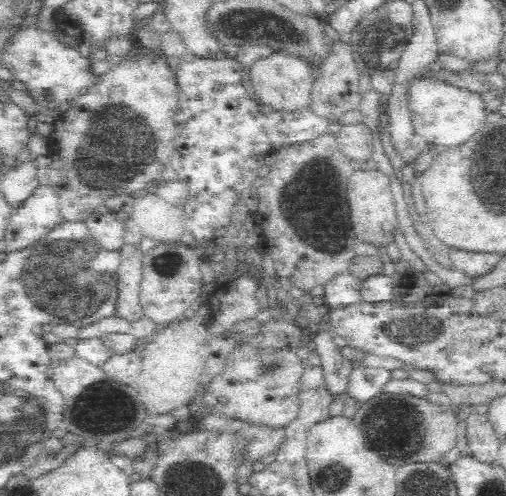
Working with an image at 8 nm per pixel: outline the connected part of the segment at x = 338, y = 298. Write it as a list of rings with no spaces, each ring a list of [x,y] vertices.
[[[349,273],[336,276],[325,286],[325,309],[341,309],[360,301],[361,279]]]

